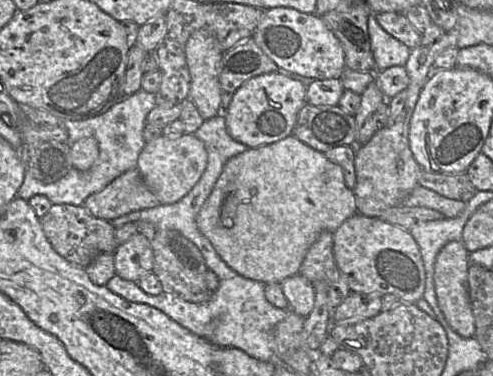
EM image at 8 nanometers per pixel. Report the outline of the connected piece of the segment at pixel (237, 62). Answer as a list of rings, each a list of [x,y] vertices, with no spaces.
[[[252,37],[225,51],[219,74],[221,112],[229,107],[234,93],[243,83],[257,75],[271,72],[303,82],[306,87],[315,80],[280,69],[263,53]]]

